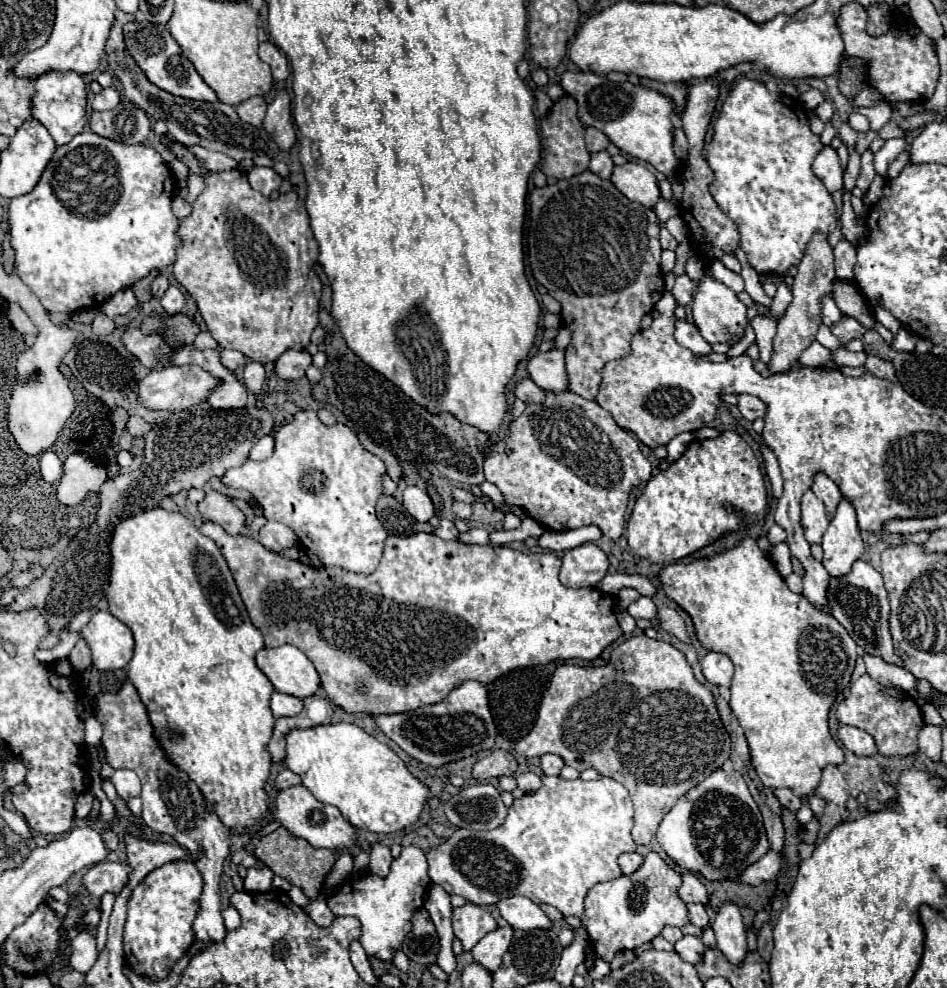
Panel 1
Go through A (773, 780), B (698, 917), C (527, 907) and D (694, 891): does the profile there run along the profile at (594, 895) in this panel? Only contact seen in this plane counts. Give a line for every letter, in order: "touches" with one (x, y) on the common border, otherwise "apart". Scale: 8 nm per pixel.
A: apart
B: touches (687, 914)
C: apart
D: touches (678, 892)

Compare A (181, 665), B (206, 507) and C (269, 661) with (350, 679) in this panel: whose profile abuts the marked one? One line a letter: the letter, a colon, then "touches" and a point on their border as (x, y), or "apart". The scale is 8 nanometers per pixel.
A: touches (234, 581)
B: touches (222, 527)
C: touches (304, 653)

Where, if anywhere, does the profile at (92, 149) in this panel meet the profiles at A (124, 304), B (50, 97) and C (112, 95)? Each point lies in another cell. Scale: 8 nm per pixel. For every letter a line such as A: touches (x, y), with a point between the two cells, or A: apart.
A: touches (113, 295)
B: touches (72, 138)
C: apart

